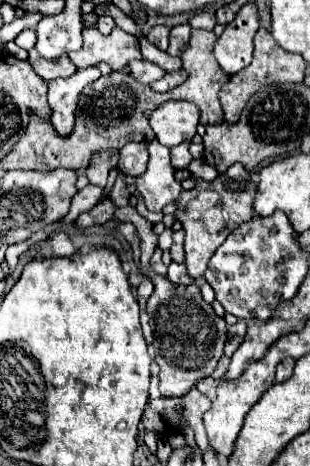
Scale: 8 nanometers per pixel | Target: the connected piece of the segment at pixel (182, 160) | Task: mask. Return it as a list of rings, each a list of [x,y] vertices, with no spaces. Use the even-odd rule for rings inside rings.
[[[184,142],[184,144],[178,144],[178,146],[170,148],[172,164],[174,164],[176,170],[178,170],[178,168],[188,168],[188,164],[190,164],[190,160],[192,160],[192,156],[190,156],[190,152],[188,152],[188,146],[190,146],[190,142]]]

